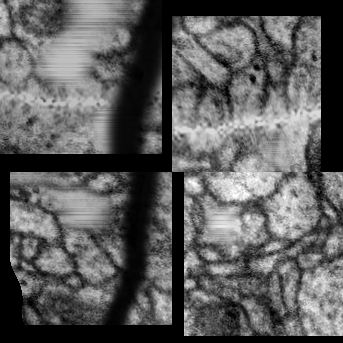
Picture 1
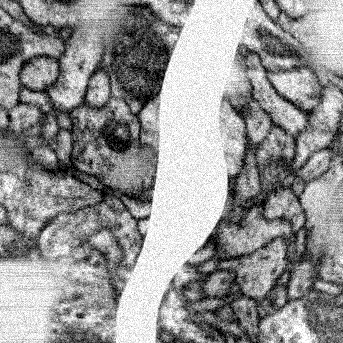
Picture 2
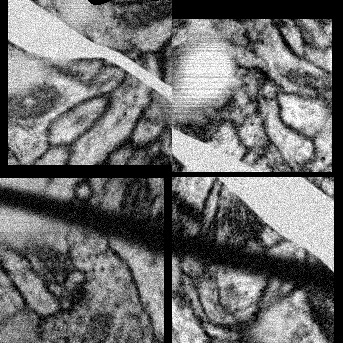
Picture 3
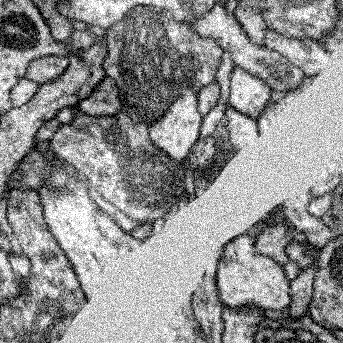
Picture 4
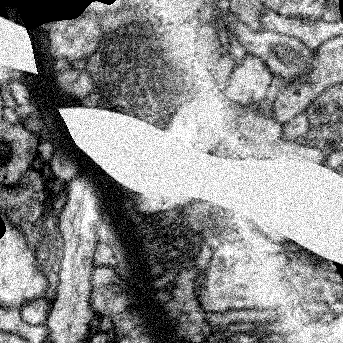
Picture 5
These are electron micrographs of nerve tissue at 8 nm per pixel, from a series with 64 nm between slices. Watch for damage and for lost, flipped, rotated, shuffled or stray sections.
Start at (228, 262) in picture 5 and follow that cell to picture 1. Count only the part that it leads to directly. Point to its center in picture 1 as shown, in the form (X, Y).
(239, 177)

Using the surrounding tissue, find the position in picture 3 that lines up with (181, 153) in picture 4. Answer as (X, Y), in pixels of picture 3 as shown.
(205, 190)

